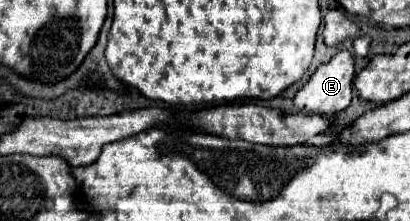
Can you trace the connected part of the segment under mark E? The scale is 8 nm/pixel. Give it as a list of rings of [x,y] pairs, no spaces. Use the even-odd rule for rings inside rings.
[[[348,50],[338,52],[330,62],[320,64],[310,80],[294,96],[294,112],[332,116],[350,106],[352,100],[352,80],[354,80],[354,56]]]

